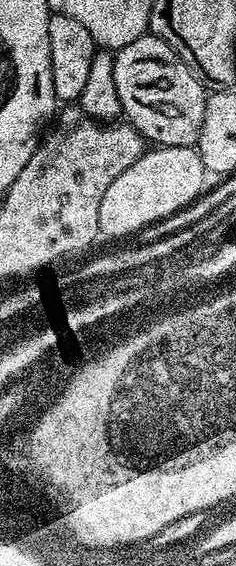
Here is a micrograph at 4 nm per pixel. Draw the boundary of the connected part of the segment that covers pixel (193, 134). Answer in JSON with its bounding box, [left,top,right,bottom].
[114,34,208,148]

